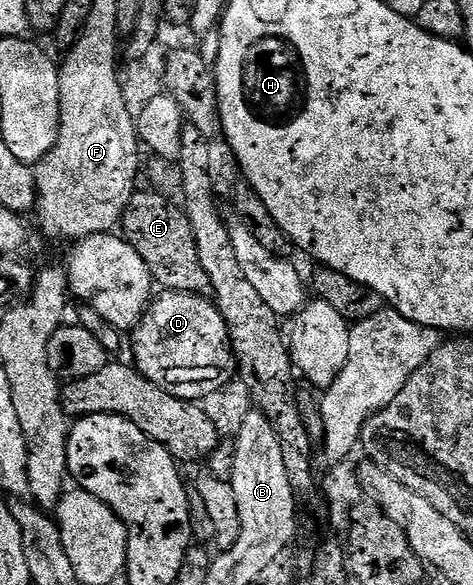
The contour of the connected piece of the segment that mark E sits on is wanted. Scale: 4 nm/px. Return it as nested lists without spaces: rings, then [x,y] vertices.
[[[138,191],[124,212],[122,236],[132,244],[134,251],[138,251],[138,255],[142,255],[146,267],[152,272],[153,282],[161,290],[201,295],[211,290],[206,267],[202,267],[202,259],[198,259],[198,243],[194,239],[194,231],[190,231],[190,219],[186,219],[177,202],[175,205],[167,201],[160,193]]]

